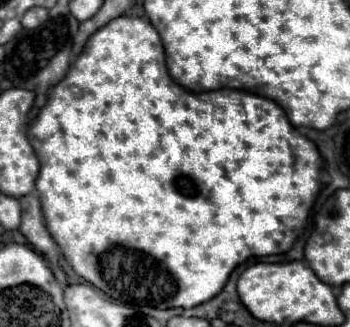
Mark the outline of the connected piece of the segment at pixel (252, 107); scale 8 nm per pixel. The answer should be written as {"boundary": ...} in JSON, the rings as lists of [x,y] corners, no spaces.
{"boundary":[[[117,17],[89,37],[87,47],[69,67],[67,77],[51,89],[49,103],[29,125],[29,143],[33,145],[41,163],[35,187],[39,191],[45,223],[67,263],[79,277],[85,277],[85,281],[93,283],[109,297],[127,305],[191,309],[213,299],[217,293],[221,293],[231,271],[239,263],[247,261],[249,257],[287,253],[293,247],[295,239],[307,227],[311,207],[321,189],[323,157],[317,145],[311,139],[303,137],[291,123],[287,123],[285,111],[275,101],[237,89],[219,89],[205,93],[185,91],[169,77],[161,37],[145,17]]]}

